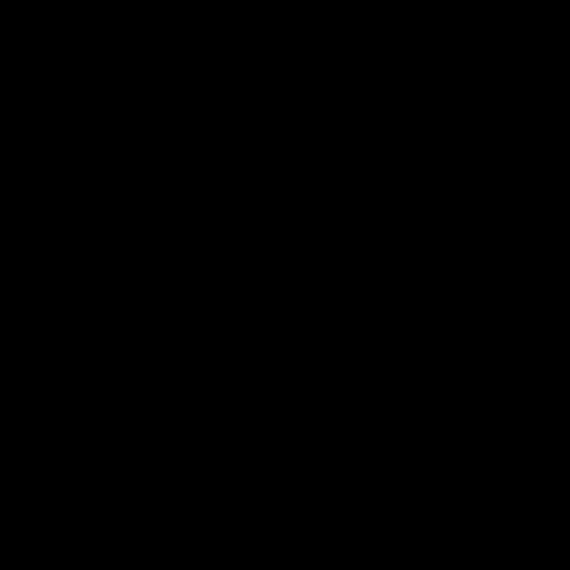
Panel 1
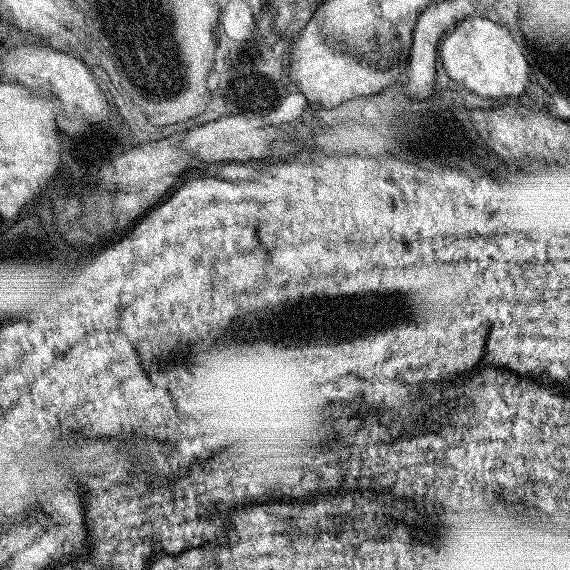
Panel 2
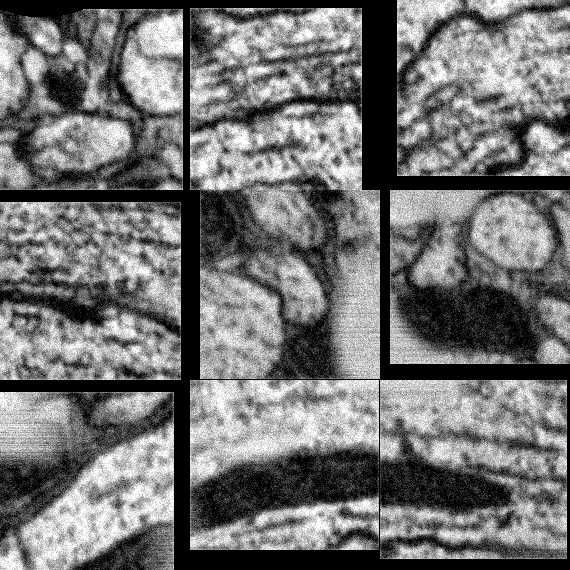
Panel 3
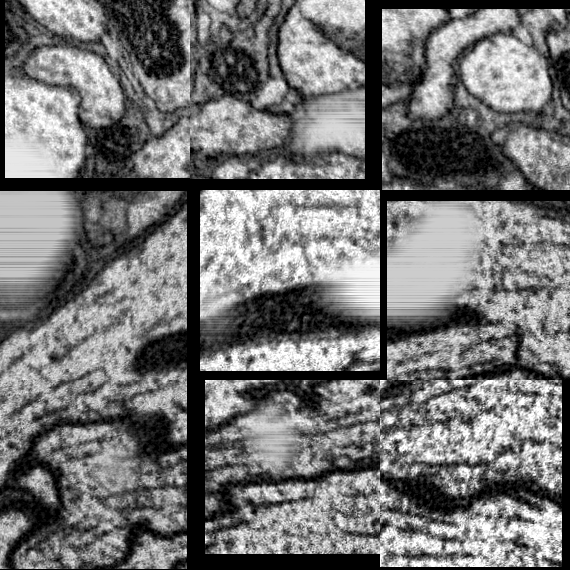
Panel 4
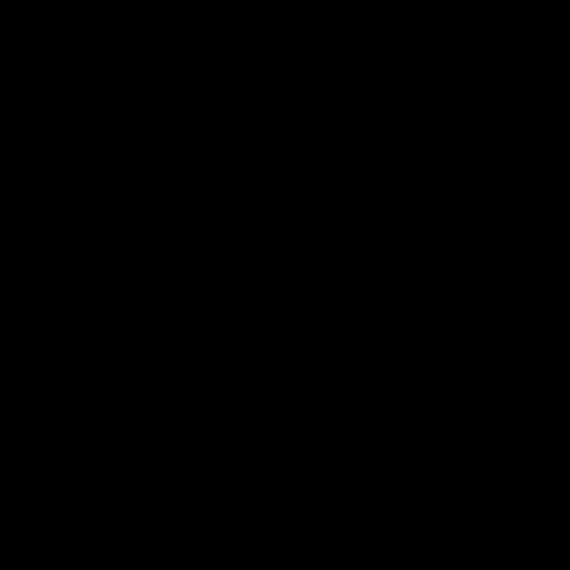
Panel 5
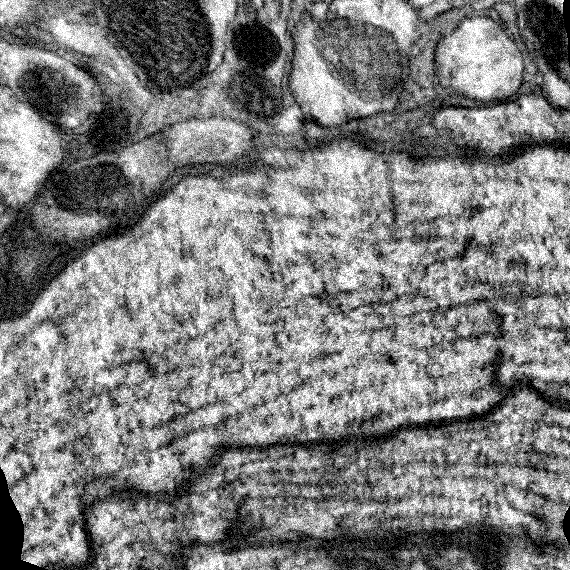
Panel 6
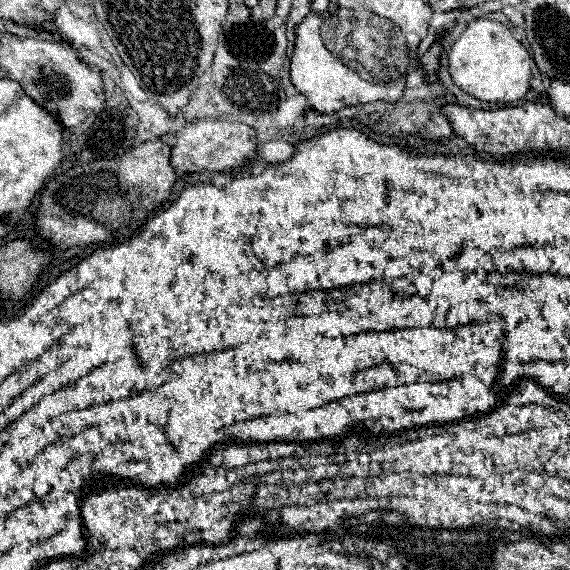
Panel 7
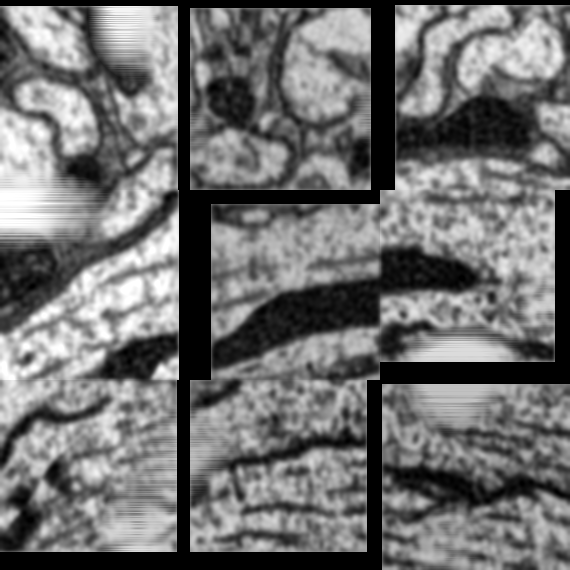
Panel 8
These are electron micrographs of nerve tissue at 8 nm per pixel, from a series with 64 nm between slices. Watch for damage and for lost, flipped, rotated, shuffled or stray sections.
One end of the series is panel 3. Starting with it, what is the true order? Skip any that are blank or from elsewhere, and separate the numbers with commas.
3, 8, 4, 2, 7, 6

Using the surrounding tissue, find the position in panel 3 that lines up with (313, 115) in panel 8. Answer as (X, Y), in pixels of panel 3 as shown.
(147, 107)

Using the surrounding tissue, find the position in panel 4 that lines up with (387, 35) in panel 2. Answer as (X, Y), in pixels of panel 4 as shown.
(396, 52)

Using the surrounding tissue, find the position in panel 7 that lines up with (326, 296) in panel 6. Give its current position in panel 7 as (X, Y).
(320, 292)

